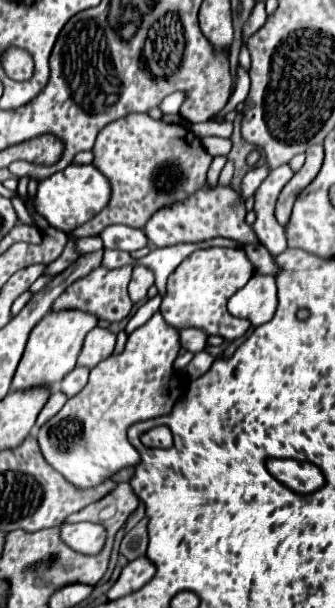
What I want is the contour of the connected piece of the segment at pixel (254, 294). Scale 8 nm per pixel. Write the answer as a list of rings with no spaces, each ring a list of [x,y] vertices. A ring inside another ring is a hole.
[[[254,274],[250,282],[238,290],[227,303],[228,312],[236,317],[252,319],[254,326],[274,318],[278,306],[278,288],[272,276]]]

